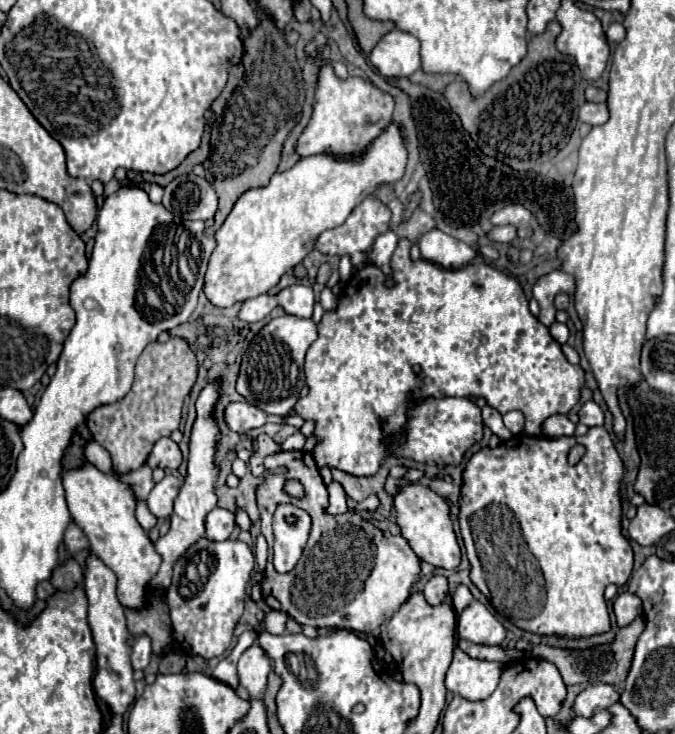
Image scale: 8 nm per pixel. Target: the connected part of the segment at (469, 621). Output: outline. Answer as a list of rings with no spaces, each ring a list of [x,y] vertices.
[[[472,601],[458,615],[458,637],[482,645],[500,645],[506,629],[480,601]]]

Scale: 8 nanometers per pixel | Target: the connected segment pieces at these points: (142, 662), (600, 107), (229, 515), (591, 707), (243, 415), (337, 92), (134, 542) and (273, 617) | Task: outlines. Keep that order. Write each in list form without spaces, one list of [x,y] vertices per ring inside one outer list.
[[[138,637],[132,649],[132,669],[140,669],[144,671],[150,663],[152,657],[152,649],[150,649],[150,639],[148,637]]]
[[[582,103],[580,105],[580,113],[578,113],[580,123],[590,123],[594,125],[602,125],[608,121],[608,107],[606,103]]]
[[[216,507],[206,517],[206,537],[212,541],[224,541],[234,531],[234,525],[236,525],[234,511]]]
[[[596,683],[586,687],[574,701],[574,711],[580,717],[592,717],[602,709],[608,709],[610,705],[618,703],[620,693],[614,685],[608,683]]]
[[[242,401],[242,403],[230,403],[224,411],[224,421],[226,425],[230,427],[230,431],[236,431],[236,433],[246,433],[250,429],[256,429],[256,427],[262,427],[264,423],[272,422],[292,425],[297,428],[301,428],[305,420],[298,415],[285,417],[270,415],[260,411],[258,407]]]
[[[324,63],[320,65],[312,119],[298,139],[298,153],[302,157],[316,155],[322,151],[336,153],[336,155],[358,153],[366,149],[370,141],[382,131],[382,127],[390,123],[394,105],[396,105],[394,97],[382,91],[380,87],[376,87],[372,81],[366,81],[364,77],[358,75],[338,79],[330,63]]]
[[[86,463],[82,469],[64,471],[64,489],[72,519],[88,535],[92,551],[118,577],[118,601],[126,609],[142,609],[148,599],[148,579],[156,575],[160,567],[160,555],[156,553],[148,533],[136,521],[136,499],[132,491],[112,475],[100,473],[90,463]]]
[[[268,611],[266,613],[266,631],[274,633],[274,635],[282,635],[284,633],[284,625],[286,625],[288,615],[284,611]]]

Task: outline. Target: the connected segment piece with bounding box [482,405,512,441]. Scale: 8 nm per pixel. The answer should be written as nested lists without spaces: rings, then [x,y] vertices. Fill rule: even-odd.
[[[484,407],[482,409],[482,419],[484,419],[484,425],[488,425],[492,429],[492,433],[496,433],[502,441],[508,441],[512,437],[512,433],[504,427],[502,423],[502,415],[494,409],[494,407]]]

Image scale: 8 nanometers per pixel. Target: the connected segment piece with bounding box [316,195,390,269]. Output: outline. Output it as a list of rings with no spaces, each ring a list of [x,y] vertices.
[[[370,195],[360,205],[354,207],[350,217],[342,223],[342,227],[324,231],[316,239],[316,249],[320,249],[322,253],[328,253],[328,255],[350,255],[352,265],[360,269],[364,265],[364,251],[368,251],[372,247],[372,243],[378,235],[388,231],[388,223],[390,223],[390,209],[384,203],[380,203],[378,199],[374,199],[374,195]]]

